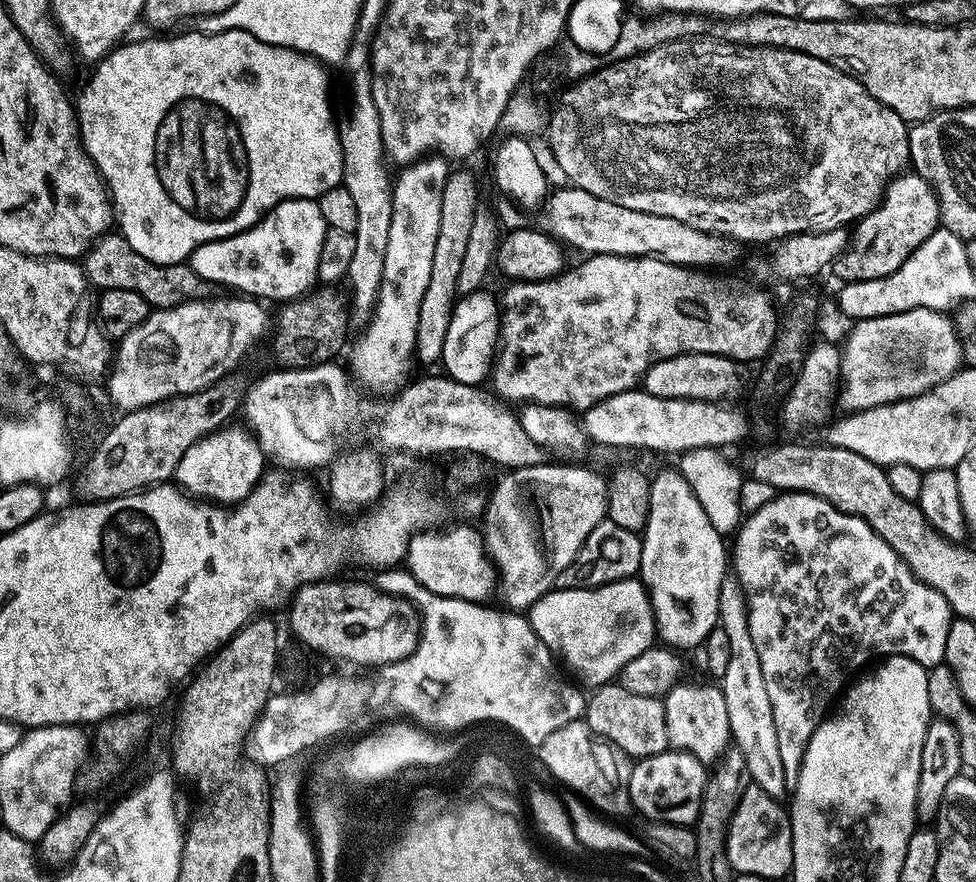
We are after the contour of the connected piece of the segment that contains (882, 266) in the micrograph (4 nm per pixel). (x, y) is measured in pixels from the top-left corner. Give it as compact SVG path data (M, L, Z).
M901 174L889 182L884 189L884 198L877 204L875 210L869 216L863 216L855 225L848 247L830 266L830 272L844 284L866 282L870 278L886 278L886 274L894 274L894 270L898 270L898 266L902 266L902 262L906 262L906 258L910 258L910 254L914 254L914 250L918 250L918 246L922 246L922 242L926 242L926 238L930 238L930 234L939 227L941 227L939 209L936 206L936 193L932 191L932 187L921 176Z

